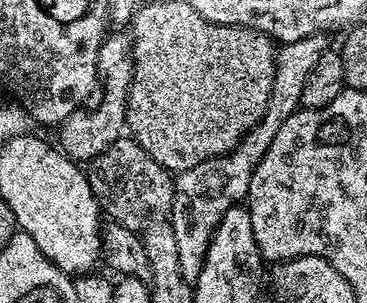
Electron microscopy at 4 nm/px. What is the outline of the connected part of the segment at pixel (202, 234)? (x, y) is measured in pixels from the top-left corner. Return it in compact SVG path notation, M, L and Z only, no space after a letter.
M319 33L297 42L283 43L276 51L274 88L260 123L230 153L223 154L221 158L211 158L209 162L203 162L189 170L181 170L175 175L176 195L172 198L170 221L174 228L174 241L178 243L182 276L189 284L195 283L200 275L208 245L212 242L212 233L216 231L216 225L222 220L222 216L231 206L247 199L252 174L264 153L270 148L274 136L278 136L278 128L282 128L284 121L301 109L300 97L306 84L306 76L314 72L318 56L322 56L330 46L330 42L324 38L327 37Z

